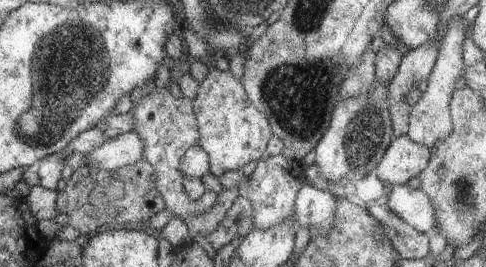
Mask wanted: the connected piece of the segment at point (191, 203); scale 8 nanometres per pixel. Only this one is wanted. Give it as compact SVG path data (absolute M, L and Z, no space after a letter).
M156 87L150 95L142 96L140 101L135 102L138 105L132 107L130 111L134 119L133 131L138 133L144 141L143 159L154 169L156 187L165 203L165 208L176 213L181 220L190 215L201 215L210 211L212 205L216 203L216 193L207 191L201 199L194 201L182 187L182 181L185 180L180 173L180 164L185 158L186 151L189 151L190 147L199 145L201 138L197 115L193 110L193 101L188 97L176 99L168 87L162 89Z

